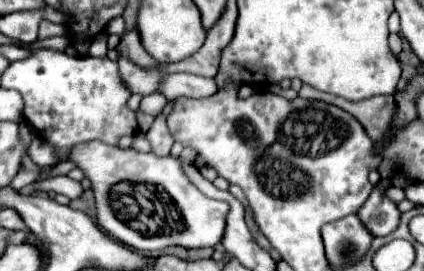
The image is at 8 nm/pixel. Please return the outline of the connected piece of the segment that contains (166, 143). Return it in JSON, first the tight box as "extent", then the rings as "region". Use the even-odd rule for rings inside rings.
{"extent":[146,102,174,156],"region":[[[168,102],[166,108],[162,110],[162,114],[156,116],[154,124],[152,124],[150,130],[146,132],[146,138],[148,138],[148,142],[152,144],[152,152],[154,152],[156,156],[168,156],[168,154],[170,154],[170,148],[172,148],[172,144],[174,144],[172,134],[170,134],[168,128],[166,128],[166,114],[168,114],[170,110],[172,110],[172,104]]]}

